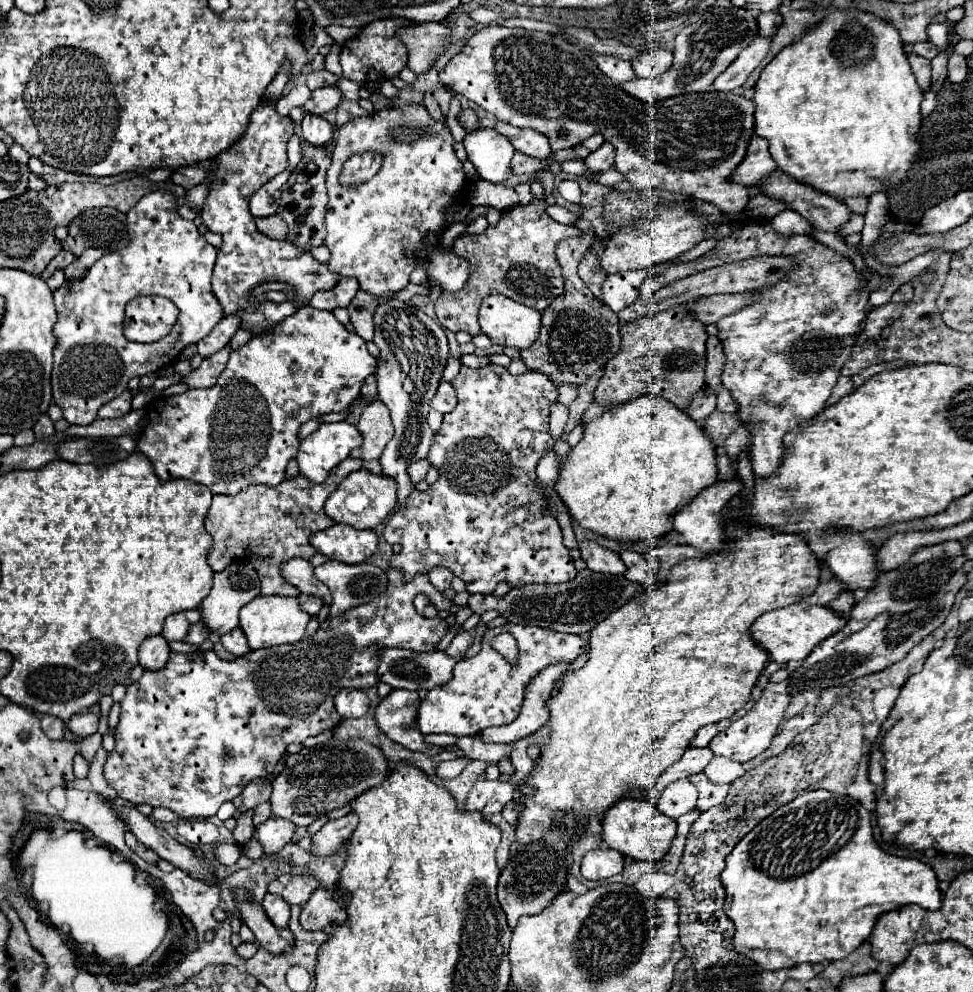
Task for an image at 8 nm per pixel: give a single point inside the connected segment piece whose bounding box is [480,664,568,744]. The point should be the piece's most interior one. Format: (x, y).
(534, 715)

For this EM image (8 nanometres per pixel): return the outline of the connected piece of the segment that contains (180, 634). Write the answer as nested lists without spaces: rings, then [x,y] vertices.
[[[184,610],[184,612],[176,612],[170,614],[170,618],[166,618],[164,622],[164,632],[162,636],[172,642],[172,640],[182,640],[188,632],[188,628],[196,622],[200,622],[200,612],[198,610]]]

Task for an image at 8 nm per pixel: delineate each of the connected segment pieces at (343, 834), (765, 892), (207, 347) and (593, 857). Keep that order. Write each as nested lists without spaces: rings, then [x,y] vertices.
[[[346,814],[344,818],[324,824],[312,836],[310,852],[314,856],[322,856],[322,858],[326,858],[328,854],[334,854],[334,850],[338,850],[338,846],[342,846],[346,842],[346,838],[352,834],[356,824],[358,824],[358,818],[354,814]]]
[[[810,790],[806,794],[800,794],[800,798],[794,798],[792,802],[788,802],[786,806],[780,806],[774,814],[770,814],[768,818],[764,818],[762,822],[758,822],[758,826],[748,832],[736,846],[734,850],[726,856],[726,868],[722,872],[722,884],[726,888],[726,904],[724,904],[724,912],[732,918],[732,922],[736,924],[736,932],[734,932],[734,950],[740,954],[746,954],[748,958],[752,958],[754,962],[758,962],[764,970],[780,970],[780,968],[790,968],[790,966],[798,966],[802,962],[824,962],[824,960],[840,960],[846,958],[850,952],[856,950],[856,946],[860,946],[862,942],[868,940],[874,922],[880,914],[890,912],[890,910],[898,910],[906,904],[918,904],[926,910],[938,910],[942,906],[942,894],[938,888],[938,878],[936,872],[914,858],[896,858],[886,854],[874,840],[872,836],[872,824],[870,824],[870,812],[854,798],[850,796],[836,796],[830,794],[828,790]]]
[[[228,314],[228,316],[224,316],[224,318],[214,326],[214,330],[212,330],[206,338],[202,338],[202,342],[198,342],[198,352],[200,352],[200,356],[208,358],[208,356],[216,354],[218,350],[222,350],[222,348],[230,342],[230,338],[234,336],[234,332],[236,332],[240,326],[242,326],[242,318],[238,318],[238,314]]]
[[[592,850],[582,858],[582,876],[586,880],[606,880],[620,874],[624,868],[624,856],[618,850]]]

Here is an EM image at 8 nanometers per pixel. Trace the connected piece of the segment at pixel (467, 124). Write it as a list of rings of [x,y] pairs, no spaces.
[[[460,110],[460,114],[456,118],[466,132],[476,132],[480,128],[480,118],[474,110]]]

